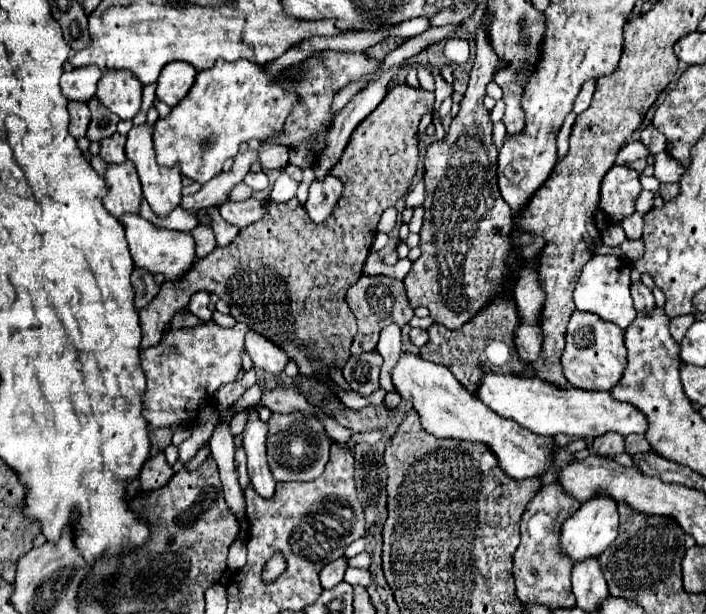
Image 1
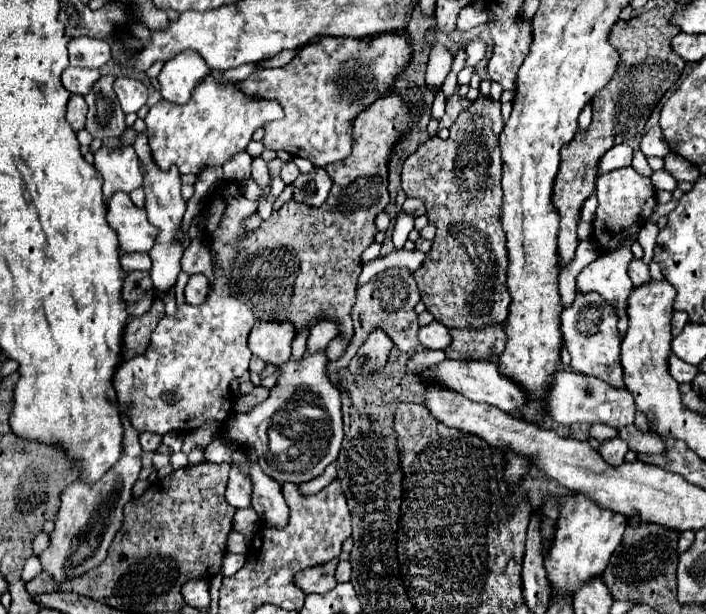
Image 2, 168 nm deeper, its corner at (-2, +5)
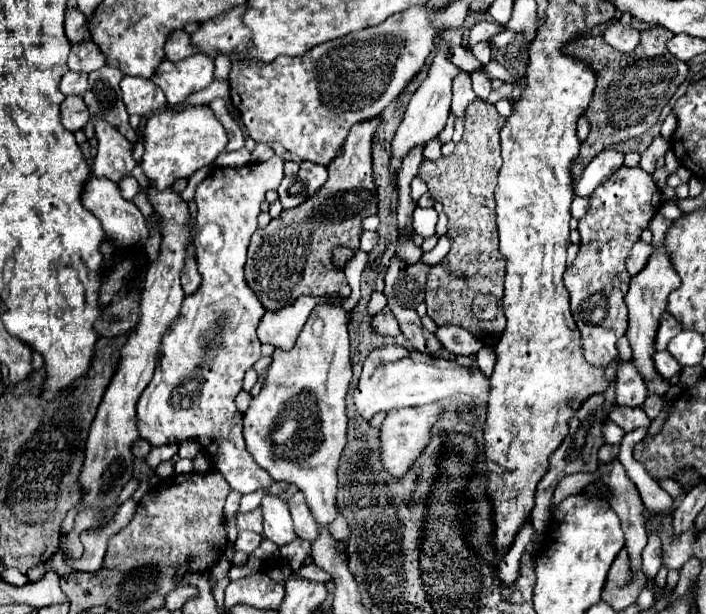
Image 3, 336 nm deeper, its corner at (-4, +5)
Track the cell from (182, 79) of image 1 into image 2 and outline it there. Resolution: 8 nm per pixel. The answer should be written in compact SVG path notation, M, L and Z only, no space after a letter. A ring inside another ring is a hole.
M184 51L178 53L174 59L166 61L158 81L160 81L160 93L166 101L184 105L188 103L192 89L210 73L210 67L196 51Z

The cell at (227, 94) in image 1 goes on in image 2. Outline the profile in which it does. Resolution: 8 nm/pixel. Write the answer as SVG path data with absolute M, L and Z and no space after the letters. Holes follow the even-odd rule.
M210 73L206 81L198 85L198 91L194 91L190 103L176 105L162 99L150 107L144 121L156 165L162 169L178 165L180 173L198 175L204 169L224 165L236 153L244 151L258 127L268 121L282 119L282 115L284 109L278 101L250 97L238 89L238 83L224 83Z

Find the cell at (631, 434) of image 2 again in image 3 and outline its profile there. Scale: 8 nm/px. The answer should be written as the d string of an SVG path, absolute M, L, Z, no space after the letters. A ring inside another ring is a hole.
M614 405L612 411L608 413L608 417L620 425L626 433L634 431L636 427L648 427L650 419L646 417L646 413L640 407L626 407L626 405Z

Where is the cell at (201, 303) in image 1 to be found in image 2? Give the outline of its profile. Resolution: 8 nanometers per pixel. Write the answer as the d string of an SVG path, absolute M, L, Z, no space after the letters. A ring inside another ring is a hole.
M192 275L186 289L184 289L184 297L186 297L186 303L190 305L202 305L206 301L206 295L210 291L210 285L208 285L208 279L204 275Z

